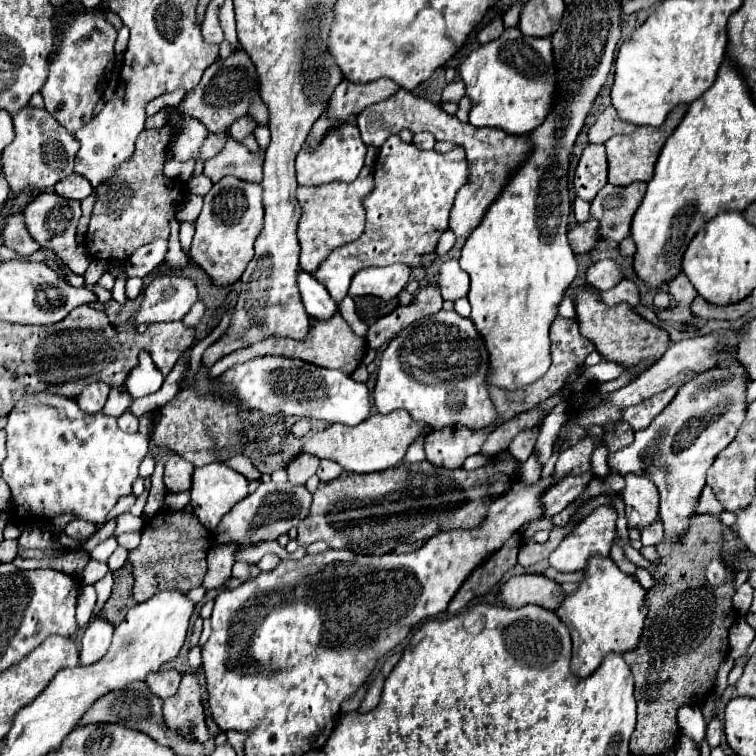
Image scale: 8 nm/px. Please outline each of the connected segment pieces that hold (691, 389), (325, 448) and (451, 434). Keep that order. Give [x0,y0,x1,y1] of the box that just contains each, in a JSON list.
[[607,362,747,538],[301,410,425,472],[425,426,491,468]]

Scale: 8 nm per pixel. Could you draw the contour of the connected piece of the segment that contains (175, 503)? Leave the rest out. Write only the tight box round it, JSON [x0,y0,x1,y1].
[164,491,190,511]

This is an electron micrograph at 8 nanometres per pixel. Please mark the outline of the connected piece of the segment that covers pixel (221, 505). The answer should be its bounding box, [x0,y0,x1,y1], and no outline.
[191,462,249,532]

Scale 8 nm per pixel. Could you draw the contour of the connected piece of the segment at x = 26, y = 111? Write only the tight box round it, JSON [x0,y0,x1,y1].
[3,108,79,192]

